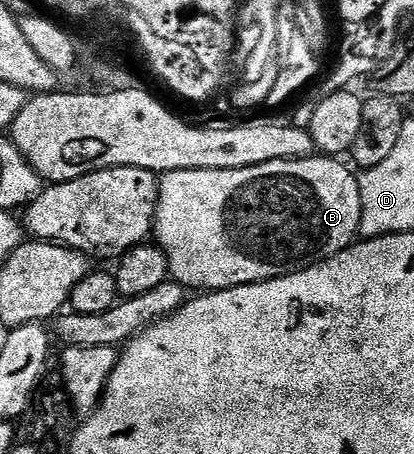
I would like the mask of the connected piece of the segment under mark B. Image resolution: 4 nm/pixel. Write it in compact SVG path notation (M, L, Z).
M312 155L301 159L273 159L269 163L257 163L253 167L240 169L178 169L162 174L159 177L159 202L155 212L153 237L167 257L170 280L187 291L214 291L256 285L259 281L283 277L286 273L295 273L298 269L315 265L356 244L361 227L361 187L358 176L354 172L351 174L352 166L342 165L339 161L342 160L331 155Z

